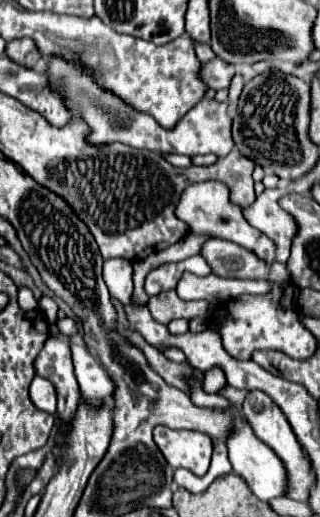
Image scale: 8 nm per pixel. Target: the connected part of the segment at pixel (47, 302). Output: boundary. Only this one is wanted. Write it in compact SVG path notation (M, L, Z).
M43 295L43 297L39 299L39 305L41 305L41 309L45 311L45 317L47 317L49 325L51 325L51 333L53 333L53 335L59 333L57 327L55 327L55 321L57 321L57 303L55 303L51 297Z

